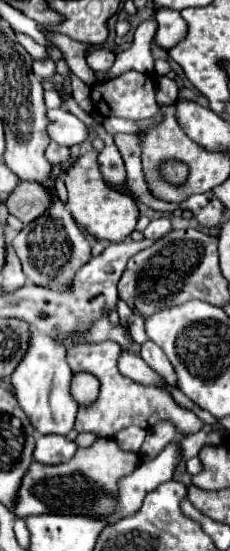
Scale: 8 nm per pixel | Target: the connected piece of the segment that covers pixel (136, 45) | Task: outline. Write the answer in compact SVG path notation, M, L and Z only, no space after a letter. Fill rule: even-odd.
M155 17L149 21L143 21L135 29L135 39L129 49L117 53L115 65L111 67L109 73L97 73L97 79L111 79L113 75L121 75L125 71L141 71L147 75L153 75L153 57L151 57L151 45L153 45L153 35L155 35L157 23Z

